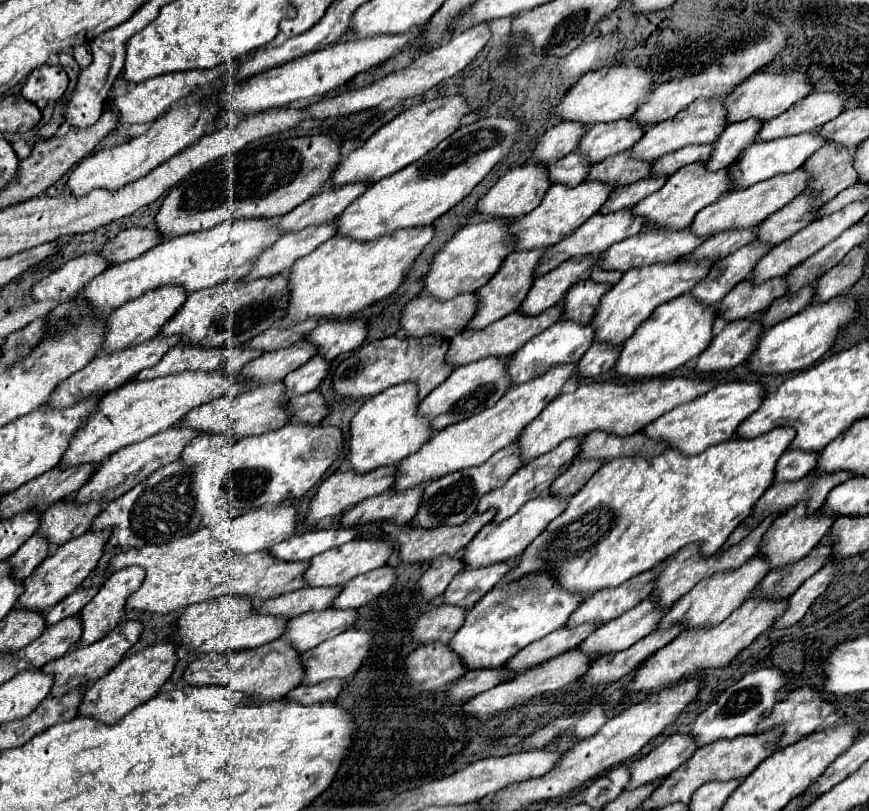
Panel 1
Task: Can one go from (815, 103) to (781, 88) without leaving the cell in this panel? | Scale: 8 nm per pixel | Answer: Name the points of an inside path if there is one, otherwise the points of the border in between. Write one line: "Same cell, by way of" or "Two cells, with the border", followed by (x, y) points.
Two cells, with the border (762, 123), (780, 116), (792, 104), (795, 104), (798, 100), (803, 100), (811, 93)

